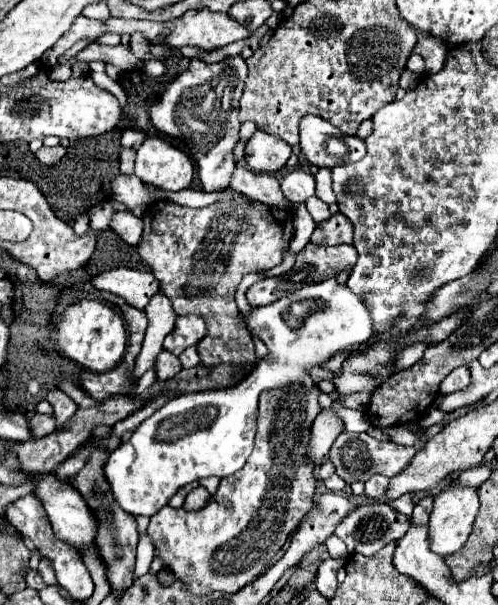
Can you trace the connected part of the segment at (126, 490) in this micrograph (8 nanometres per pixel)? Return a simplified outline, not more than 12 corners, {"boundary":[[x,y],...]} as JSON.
{"boundary":[[327,279],[245,319],[269,353],[229,389],[173,397],[103,467],[155,515],[253,451],[261,391],[373,335],[365,297]]}

